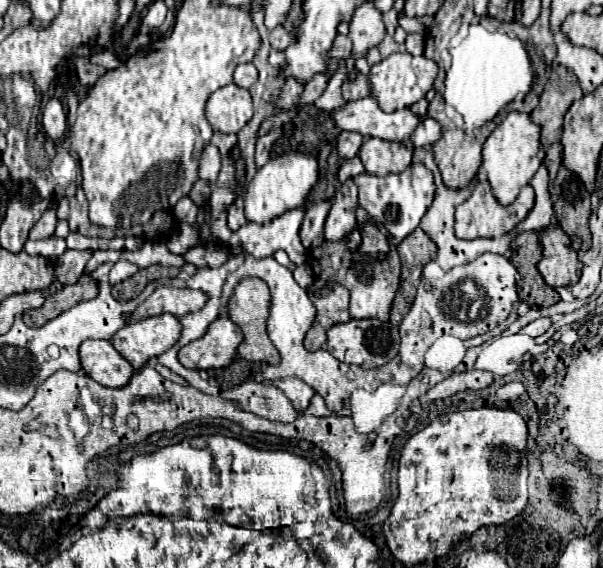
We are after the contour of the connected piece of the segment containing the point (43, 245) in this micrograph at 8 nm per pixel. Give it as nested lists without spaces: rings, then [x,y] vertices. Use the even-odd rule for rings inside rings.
[[[52,236],[52,238],[46,238],[46,240],[28,240],[28,242],[24,244],[24,250],[26,250],[29,255],[41,255],[55,260],[66,250],[66,242],[65,239],[54,238],[54,236]]]

